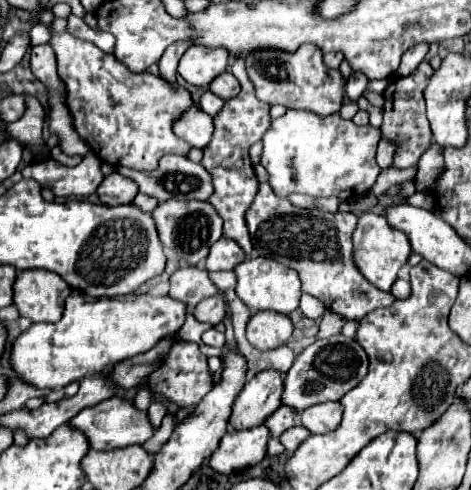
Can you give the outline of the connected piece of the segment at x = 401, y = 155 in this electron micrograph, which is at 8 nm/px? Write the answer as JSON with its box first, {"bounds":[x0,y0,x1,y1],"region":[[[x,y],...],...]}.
{"bounds":[382,60,434,168],"region":[[[424,60],[412,76],[396,78],[388,84],[384,92],[384,124],[382,124],[382,138],[392,140],[396,144],[394,154],[394,168],[410,168],[416,166],[420,156],[432,146],[432,131],[426,118],[426,104],[424,104],[424,88],[428,86],[434,68]]]}

